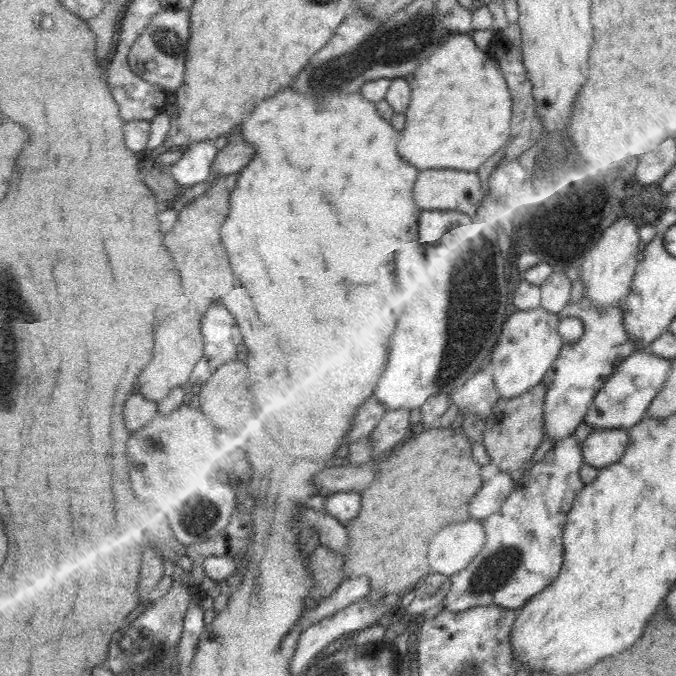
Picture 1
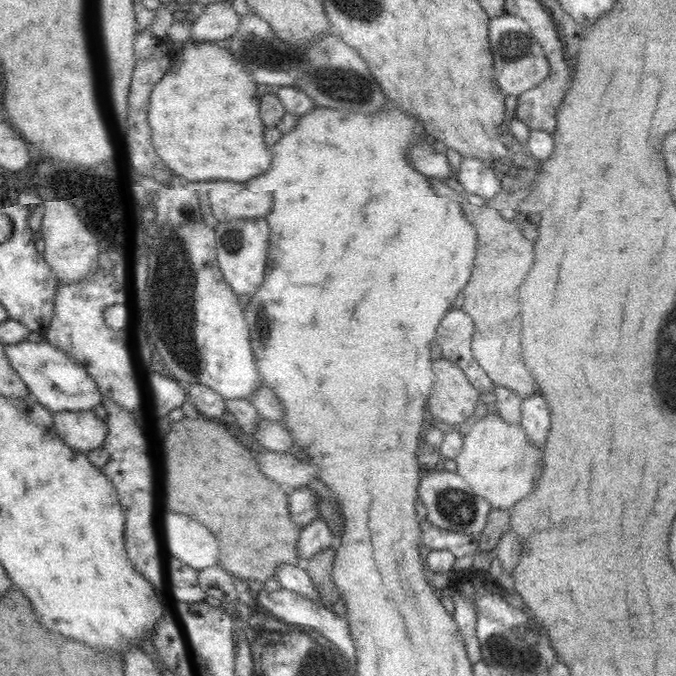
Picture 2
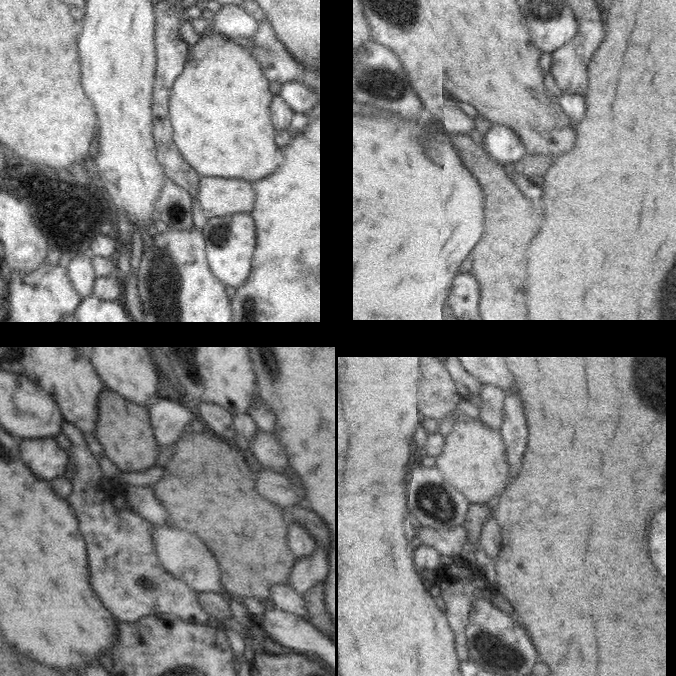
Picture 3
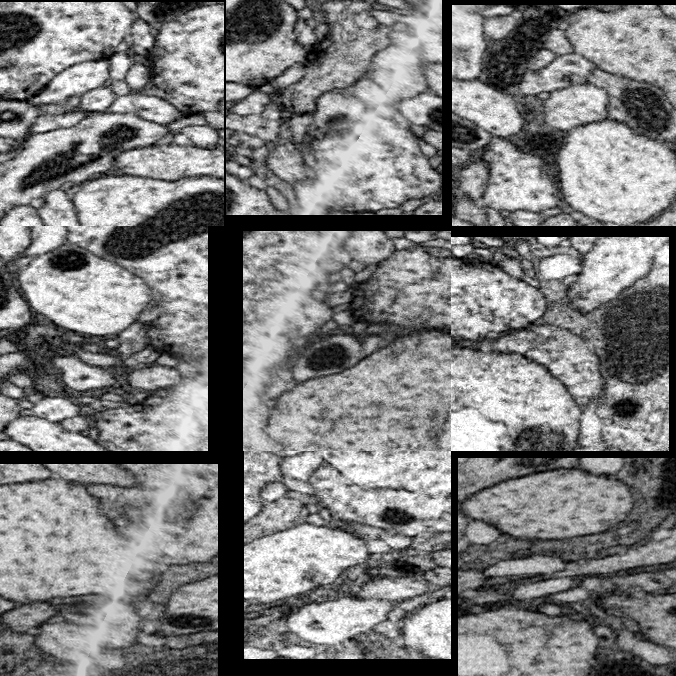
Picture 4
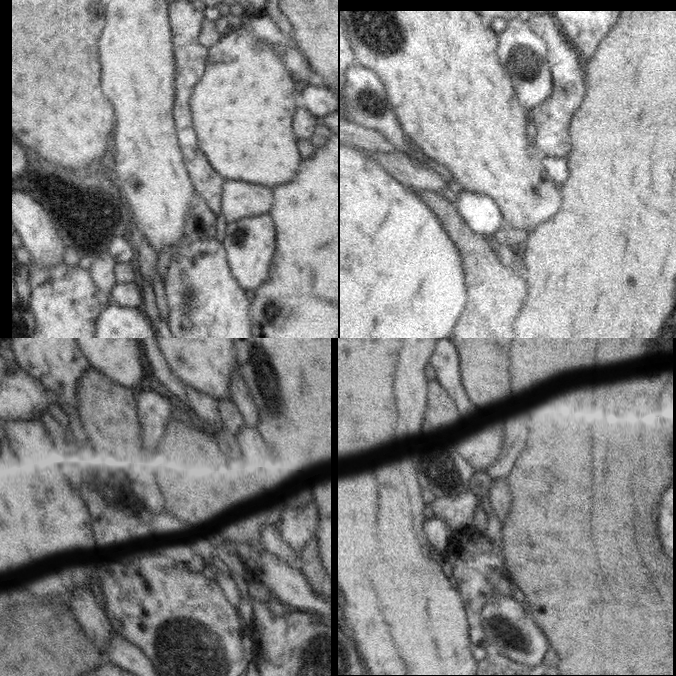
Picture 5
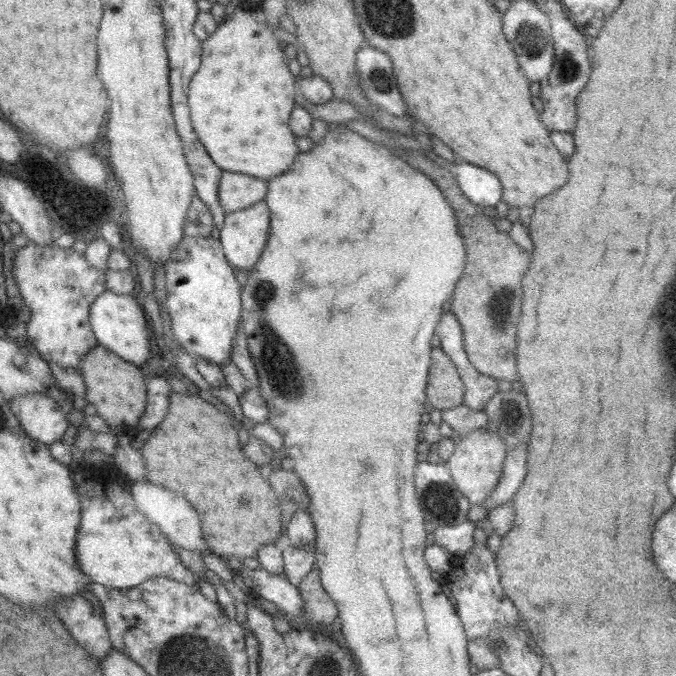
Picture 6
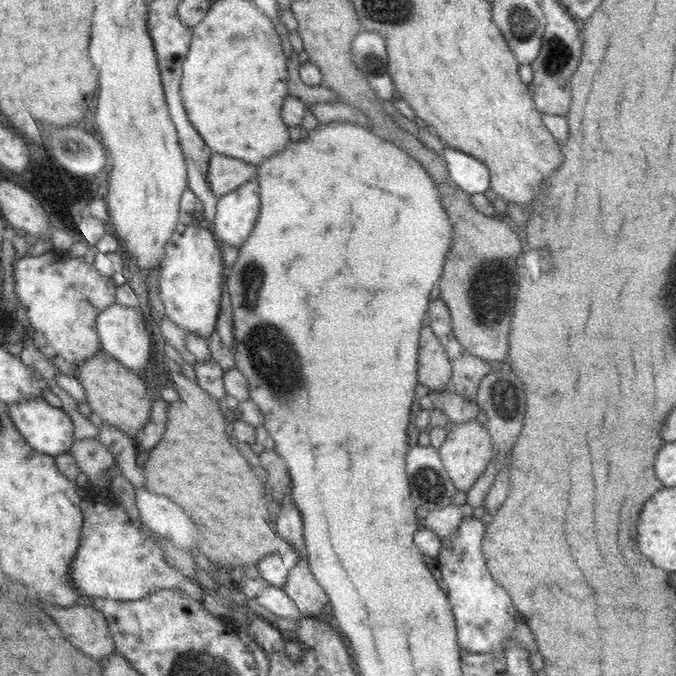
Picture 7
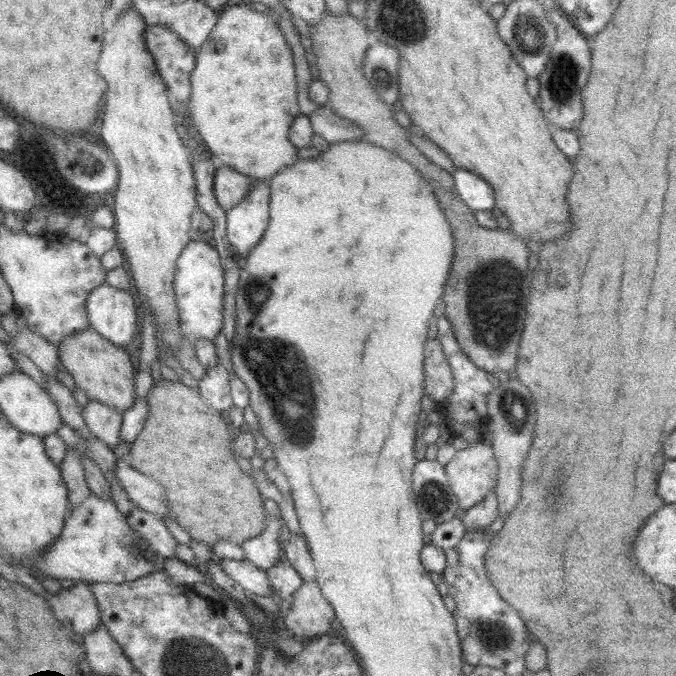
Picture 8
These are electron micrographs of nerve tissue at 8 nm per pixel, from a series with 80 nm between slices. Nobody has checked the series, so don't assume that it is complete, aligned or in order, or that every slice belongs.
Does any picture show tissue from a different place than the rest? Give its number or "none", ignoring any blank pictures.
4

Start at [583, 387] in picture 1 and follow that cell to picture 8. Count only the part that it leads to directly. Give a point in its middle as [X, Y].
[50, 274]

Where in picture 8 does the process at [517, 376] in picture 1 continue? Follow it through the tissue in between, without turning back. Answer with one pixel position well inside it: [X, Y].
[111, 312]

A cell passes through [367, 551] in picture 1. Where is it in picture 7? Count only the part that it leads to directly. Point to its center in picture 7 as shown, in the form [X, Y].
[236, 527]

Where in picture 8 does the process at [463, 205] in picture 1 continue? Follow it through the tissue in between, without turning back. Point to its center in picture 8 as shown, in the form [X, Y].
[229, 187]

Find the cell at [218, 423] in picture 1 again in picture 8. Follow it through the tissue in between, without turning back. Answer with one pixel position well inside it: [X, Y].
[439, 382]

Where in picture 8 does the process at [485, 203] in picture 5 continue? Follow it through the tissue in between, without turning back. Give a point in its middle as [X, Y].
[474, 191]

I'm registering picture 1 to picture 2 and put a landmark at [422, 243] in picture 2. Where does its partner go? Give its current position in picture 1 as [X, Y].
[274, 233]

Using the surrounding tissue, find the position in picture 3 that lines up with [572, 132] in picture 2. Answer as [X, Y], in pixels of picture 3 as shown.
[604, 93]

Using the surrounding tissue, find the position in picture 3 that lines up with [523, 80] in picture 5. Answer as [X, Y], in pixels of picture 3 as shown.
[543, 20]

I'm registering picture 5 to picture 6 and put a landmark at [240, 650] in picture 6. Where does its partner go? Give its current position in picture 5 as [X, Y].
[238, 637]

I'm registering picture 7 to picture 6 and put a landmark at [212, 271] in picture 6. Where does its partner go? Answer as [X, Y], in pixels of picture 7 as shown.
[203, 256]

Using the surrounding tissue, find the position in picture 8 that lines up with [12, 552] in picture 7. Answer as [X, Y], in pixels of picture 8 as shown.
[3, 537]

